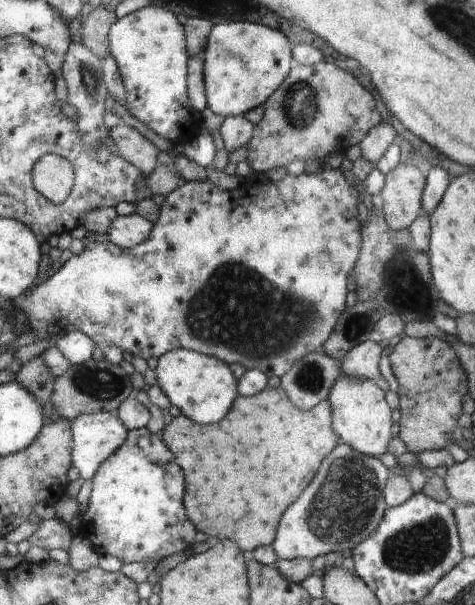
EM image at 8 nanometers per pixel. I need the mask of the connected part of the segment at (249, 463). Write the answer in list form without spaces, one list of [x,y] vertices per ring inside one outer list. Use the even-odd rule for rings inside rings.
[[[281,387],[265,388],[257,395],[238,397],[227,421],[219,421],[219,425],[198,424],[181,414],[164,427],[159,436],[175,449],[174,456],[179,457],[179,465],[183,465],[183,473],[187,473],[187,517],[199,525],[202,537],[231,539],[243,552],[252,553],[255,548],[273,545],[286,509],[311,483],[325,456],[338,447],[340,438],[333,427],[330,401],[321,401],[309,411],[302,410]]]

